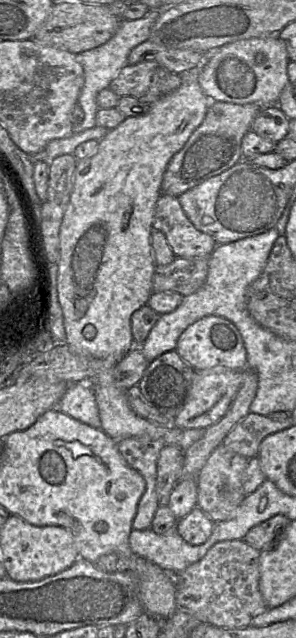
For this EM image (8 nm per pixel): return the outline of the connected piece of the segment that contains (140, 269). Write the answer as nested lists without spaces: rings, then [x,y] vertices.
[[[200,63],[190,70],[180,73],[181,85],[173,92],[163,96],[158,101],[149,104],[148,111],[140,116],[127,117],[116,128],[111,129],[99,141],[98,149],[94,154],[83,160],[78,160],[73,177],[73,190],[70,201],[64,213],[64,217],[60,227],[60,255],[58,261],[58,276],[57,276],[57,291],[58,300],[62,308],[63,322],[66,332],[66,344],[77,354],[99,358],[104,361],[104,370],[97,373],[92,379],[88,380],[88,386],[92,389],[95,396],[96,404],[101,420],[101,429],[115,441],[121,441],[125,438],[134,436],[149,437],[151,439],[163,441],[166,445],[173,445],[180,448],[182,451],[186,450],[193,443],[198,441],[205,432],[204,428],[197,429],[181,429],[172,426],[163,426],[158,423],[152,423],[144,418],[139,417],[130,407],[128,402],[128,391],[119,388],[114,379],[114,368],[123,359],[123,357],[135,347],[135,343],[131,333],[131,316],[132,314],[146,305],[149,297],[152,294],[153,275],[156,269],[156,262],[154,259],[153,247],[151,245],[151,234],[153,230],[153,221],[155,216],[156,204],[161,196],[161,184],[164,173],[172,157],[182,149],[191,134],[203,122],[211,100],[203,92],[199,84],[199,74],[203,64]]]

